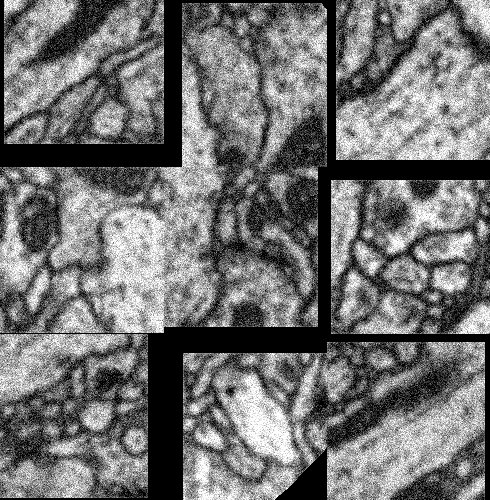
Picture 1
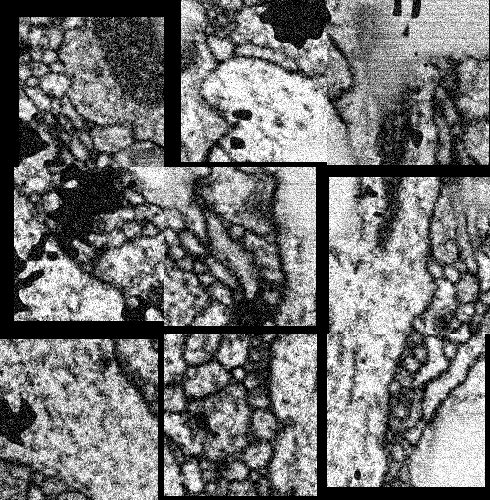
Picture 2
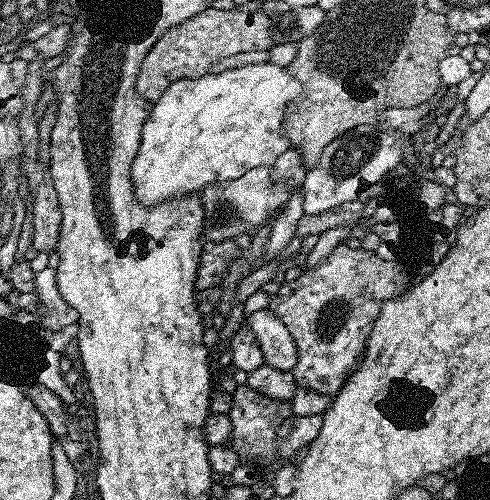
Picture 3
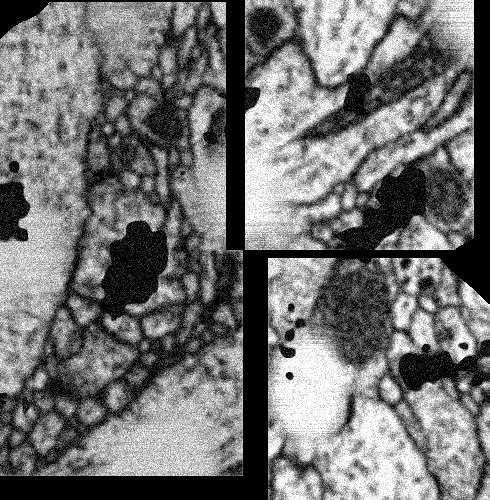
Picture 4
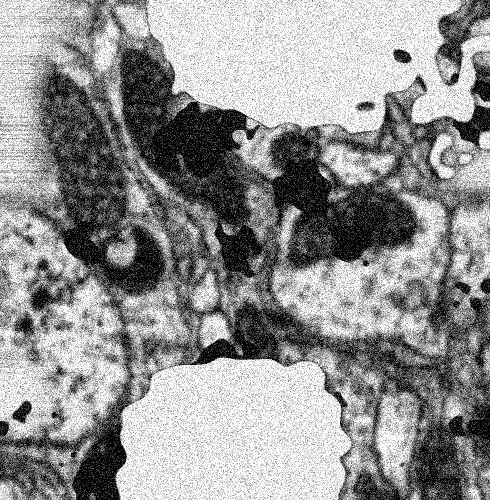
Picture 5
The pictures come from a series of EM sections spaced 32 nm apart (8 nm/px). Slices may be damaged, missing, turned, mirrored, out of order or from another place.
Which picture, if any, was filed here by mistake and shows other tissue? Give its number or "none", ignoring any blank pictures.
5

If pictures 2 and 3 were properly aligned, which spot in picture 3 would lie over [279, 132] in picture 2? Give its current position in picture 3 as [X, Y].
[227, 137]

